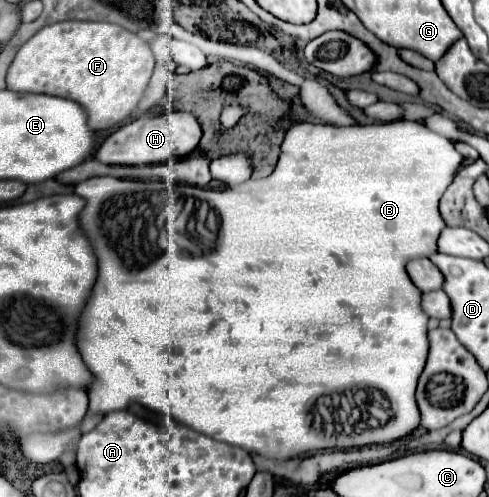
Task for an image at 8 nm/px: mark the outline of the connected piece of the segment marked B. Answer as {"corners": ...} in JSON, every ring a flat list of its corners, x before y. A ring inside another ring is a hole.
{"corners":[[391,121,351,127,295,123,285,133,281,157,277,161,275,171,269,177,249,179,237,187,229,187,223,191,201,189,191,185,187,187,185,183,169,187,161,181,137,181,115,177,93,177,75,185,75,193,87,201,83,211,79,213,79,225,87,233,89,241,93,241,99,267,97,281,79,315,75,343,83,363,93,375,93,385,89,389,89,411,105,415,117,409,127,409,131,403,139,403,151,411,167,413,175,421,199,433,207,433,217,441,227,441,231,445,247,449,249,453,255,451,265,457,299,457,303,453,313,453,315,449,351,449,355,445,395,441,411,433,419,425,415,387,427,359,429,343,427,315,419,311,421,291,415,289,415,285,411,285,411,279,407,277,403,265,409,259,429,257,437,251,437,239,441,229,445,227,445,221,441,219,441,213,437,209,439,199,445,193,447,185,451,185,451,181,455,179,461,161,461,153,453,147,449,139,429,131,423,123,417,121],[179,215,187,215,183,217,183,229,177,227,177,223,181,223],[385,401,389,403,389,417,379,417,379,421,373,421,373,407,367,407,367,403,377,405,375,409,383,409],[349,407,351,413,347,411,347,415,341,417,341,409]]}

